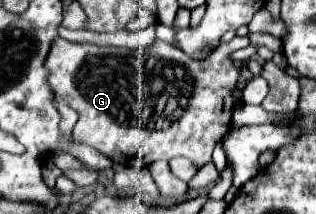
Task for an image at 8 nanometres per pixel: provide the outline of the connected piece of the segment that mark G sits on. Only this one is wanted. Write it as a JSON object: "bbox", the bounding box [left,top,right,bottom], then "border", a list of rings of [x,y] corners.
{"bbox":[45,35,249,168],"border":[[[248,35],[236,36],[229,44],[217,48],[207,60],[197,62],[163,40],[157,40],[147,50],[131,50],[115,46],[79,44],[57,36],[51,42],[51,50],[45,60],[45,68],[49,70],[47,82],[53,96],[65,100],[65,104],[79,114],[79,120],[73,128],[73,138],[77,142],[83,142],[109,158],[115,158],[117,152],[123,156],[141,158],[145,166],[157,160],[185,156],[201,168],[211,160],[211,152],[217,140],[231,128],[235,108],[231,102],[231,90],[235,89],[235,82],[239,80],[239,68],[233,64],[231,54],[249,45]]]}

